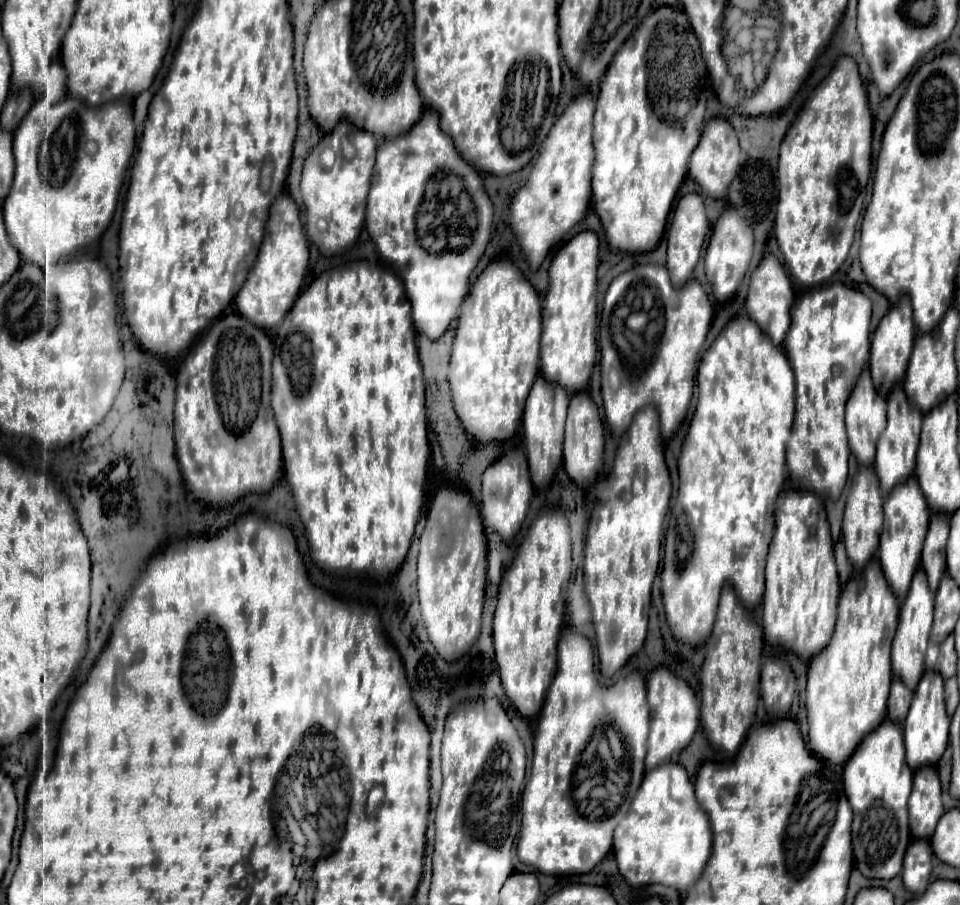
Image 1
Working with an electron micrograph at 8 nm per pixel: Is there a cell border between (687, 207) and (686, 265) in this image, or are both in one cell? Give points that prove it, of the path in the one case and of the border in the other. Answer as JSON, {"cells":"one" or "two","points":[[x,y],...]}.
{"cells":"one","points":[[683,222],[691,262]]}

